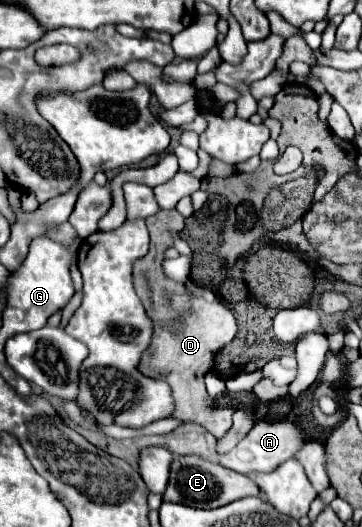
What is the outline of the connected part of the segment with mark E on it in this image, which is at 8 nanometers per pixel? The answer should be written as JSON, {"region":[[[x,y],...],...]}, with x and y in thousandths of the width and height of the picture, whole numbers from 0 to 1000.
{"region":[[[486,865],[470,884],[470,911],[448,941],[453,953],[486,953],[525,964],[608,964],[674,941],[718,941],[713,922],[674,899],[630,892],[608,880],[558,873],[547,865]]]}

